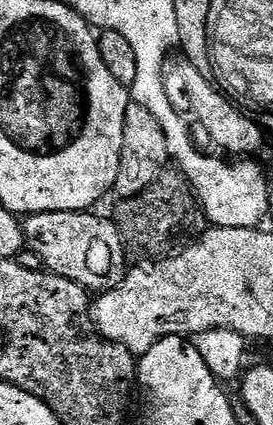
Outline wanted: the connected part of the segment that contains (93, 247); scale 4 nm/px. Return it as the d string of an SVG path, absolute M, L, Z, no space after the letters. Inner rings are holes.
M69 210L32 214L22 222L22 231L26 246L44 260L49 273L72 280L87 292L105 292L126 279L128 251L118 223L94 213L98 212Z

